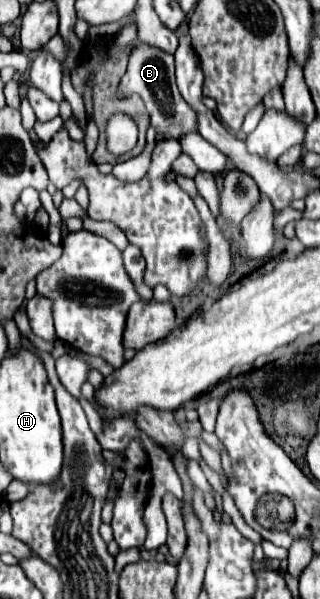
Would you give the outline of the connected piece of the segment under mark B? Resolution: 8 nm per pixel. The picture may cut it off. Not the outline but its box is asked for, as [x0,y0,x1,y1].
[119,41,197,139]

